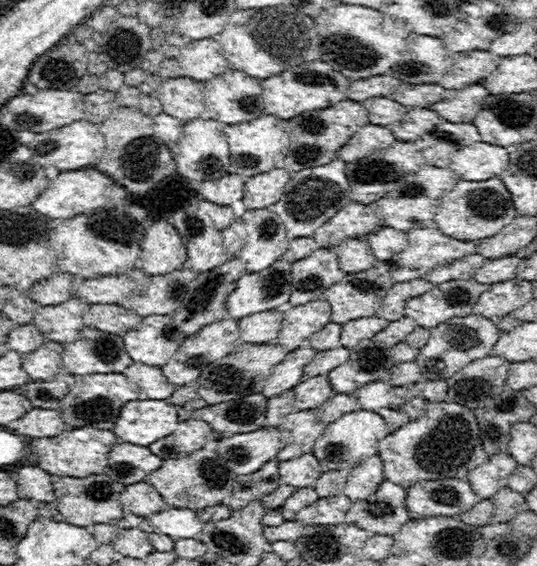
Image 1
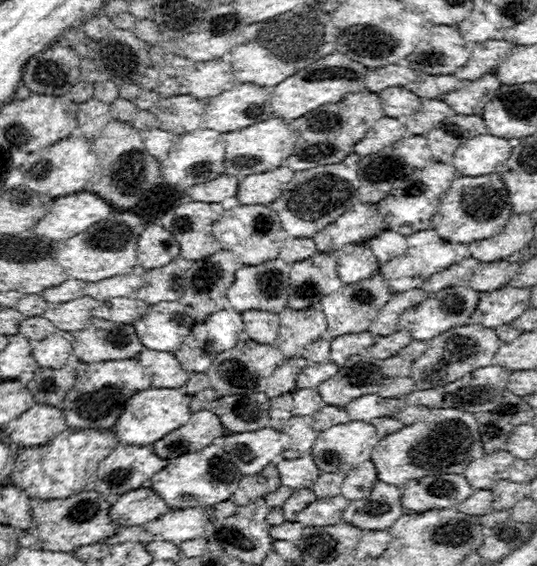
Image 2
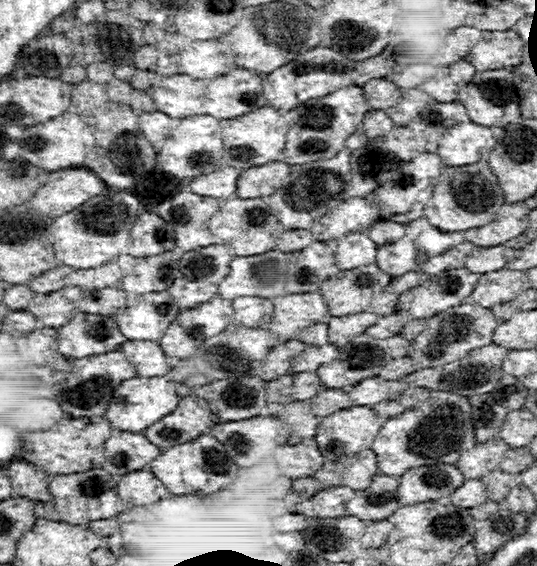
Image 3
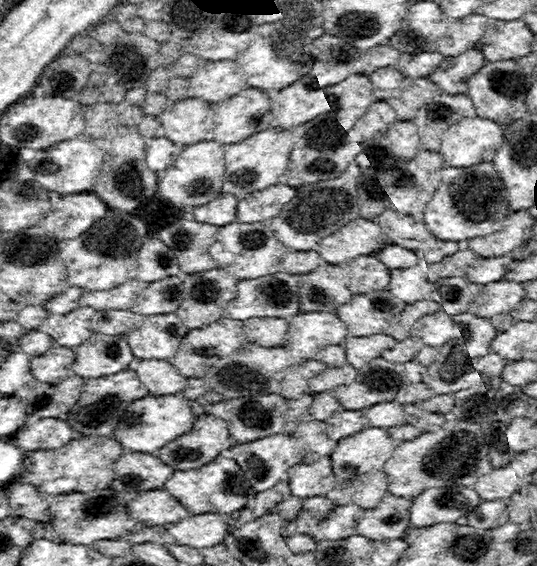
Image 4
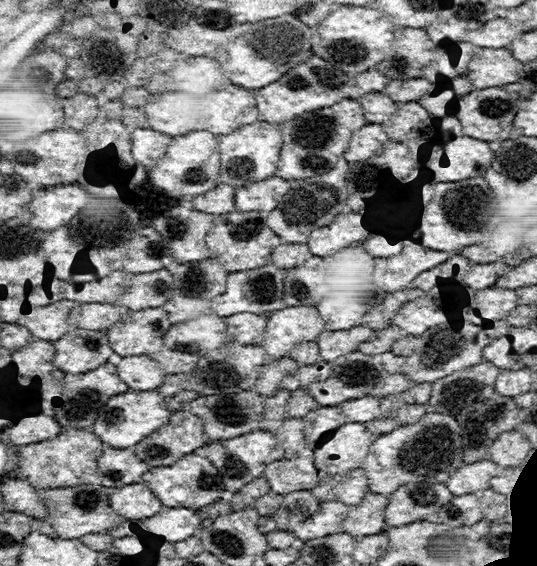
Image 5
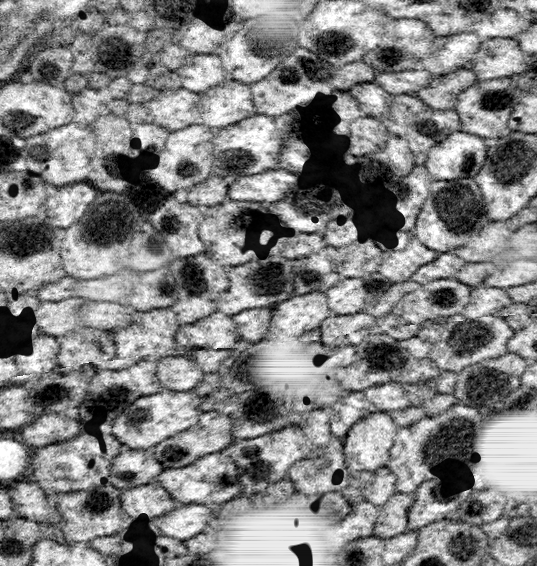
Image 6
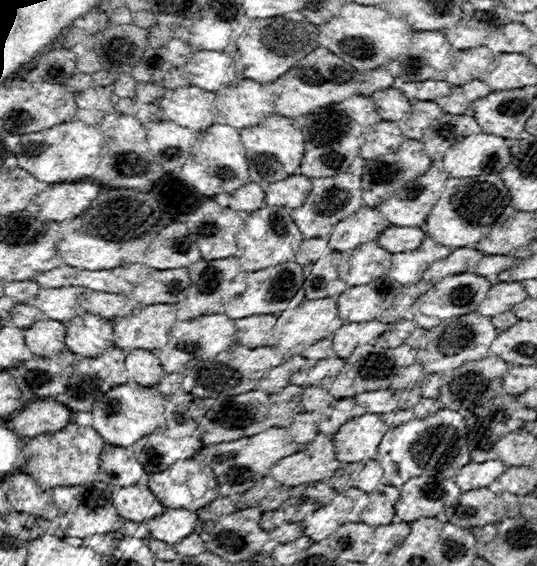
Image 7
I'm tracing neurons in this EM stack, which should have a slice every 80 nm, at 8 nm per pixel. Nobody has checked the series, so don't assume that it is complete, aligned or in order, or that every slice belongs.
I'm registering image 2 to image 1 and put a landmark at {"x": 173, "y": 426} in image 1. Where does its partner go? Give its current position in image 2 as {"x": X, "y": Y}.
{"x": 186, "y": 418}

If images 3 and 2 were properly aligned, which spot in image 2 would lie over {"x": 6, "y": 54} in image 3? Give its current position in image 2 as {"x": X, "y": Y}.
{"x": 13, "y": 68}

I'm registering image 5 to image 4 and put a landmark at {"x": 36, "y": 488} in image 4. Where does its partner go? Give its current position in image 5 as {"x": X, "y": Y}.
{"x": 30, "y": 483}

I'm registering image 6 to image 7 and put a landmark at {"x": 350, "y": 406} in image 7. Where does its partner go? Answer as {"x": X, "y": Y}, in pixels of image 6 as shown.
{"x": 359, "y": 403}

